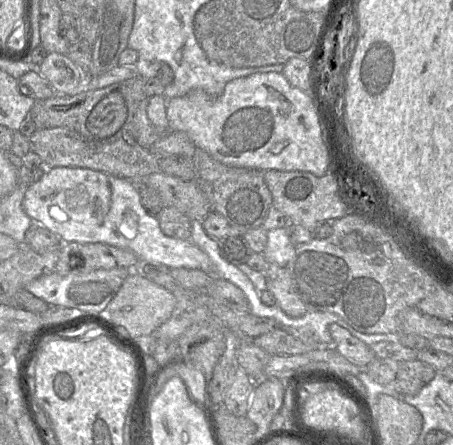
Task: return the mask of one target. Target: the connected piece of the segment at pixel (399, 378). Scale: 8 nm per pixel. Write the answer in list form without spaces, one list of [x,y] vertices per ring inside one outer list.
[[[417,359],[399,362],[393,389],[400,396],[415,396],[435,374],[436,370],[432,366]]]

